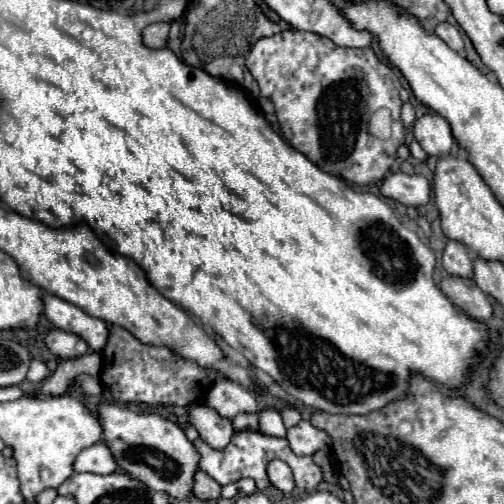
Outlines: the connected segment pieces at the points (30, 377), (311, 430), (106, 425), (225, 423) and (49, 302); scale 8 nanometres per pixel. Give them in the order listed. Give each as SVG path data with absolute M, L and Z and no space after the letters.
M32 360L30 368L26 372L26 380L28 382L42 382L46 376L48 376L48 366L40 360Z
M302 420L298 426L290 428L286 438L296 456L312 456L316 450L326 446L326 434L306 420Z
M100 402L98 418L102 422L102 440L116 456L120 470L174 500L186 500L192 496L192 478L198 470L200 456L182 428L158 414L138 414L130 408L108 402Z
M196 404L190 408L190 424L196 426L202 440L216 450L224 450L230 444L230 438L234 434L230 420L216 416L212 408L202 404Z
M44 296L44 316L60 330L80 336L92 350L100 352L108 340L108 324L94 316L88 316L78 306L50 296Z

